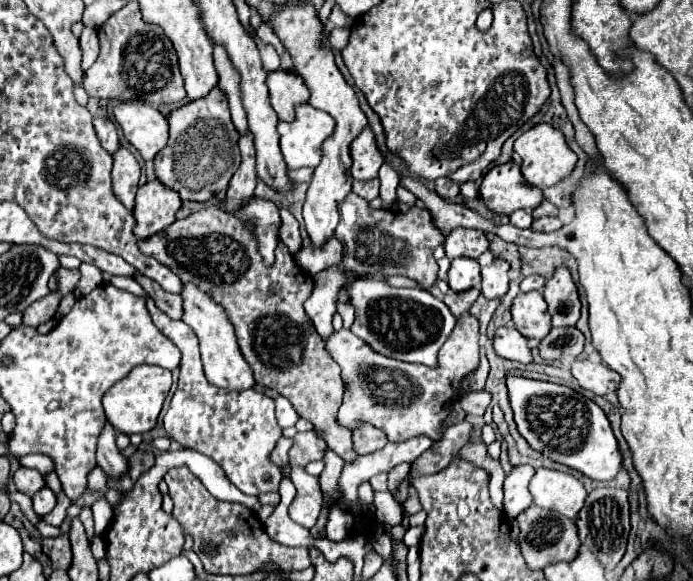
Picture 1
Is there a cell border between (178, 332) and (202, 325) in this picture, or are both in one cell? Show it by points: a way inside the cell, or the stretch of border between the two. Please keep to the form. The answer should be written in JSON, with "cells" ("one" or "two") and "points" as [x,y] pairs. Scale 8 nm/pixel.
{"cells":"two","points":[[182,319],[193,329],[198,337],[200,358],[202,359],[205,377],[209,383],[229,391],[244,391],[245,389],[252,388]]}

